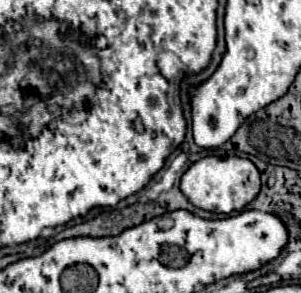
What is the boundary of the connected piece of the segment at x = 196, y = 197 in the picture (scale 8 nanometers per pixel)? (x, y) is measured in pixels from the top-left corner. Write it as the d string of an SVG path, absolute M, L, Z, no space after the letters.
M240 156L200 158L184 172L184 176L180 180L180 190L188 196L188 200L194 206L204 208L208 212L216 212L216 214L240 212L246 204L250 204L258 196L260 186L262 186L262 182L260 182L258 168L248 158L240 158Z

